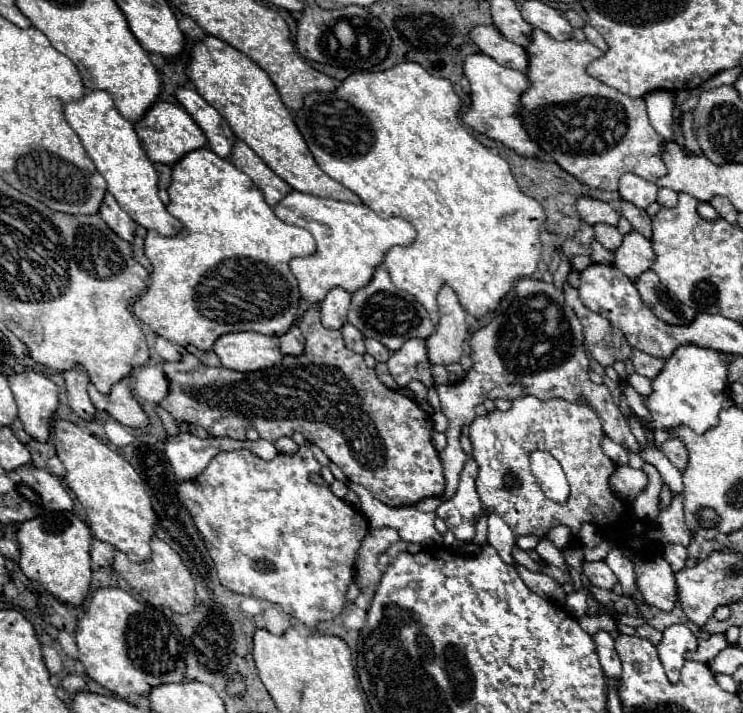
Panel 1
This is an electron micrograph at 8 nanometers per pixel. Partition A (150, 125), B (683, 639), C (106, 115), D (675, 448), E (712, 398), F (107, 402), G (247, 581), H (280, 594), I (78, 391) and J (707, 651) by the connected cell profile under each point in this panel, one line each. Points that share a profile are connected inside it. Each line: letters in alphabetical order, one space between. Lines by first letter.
A
B
C
D
E
F
G H
I
J

